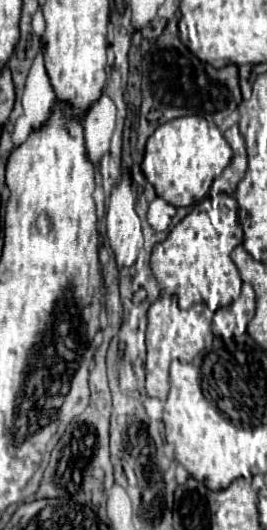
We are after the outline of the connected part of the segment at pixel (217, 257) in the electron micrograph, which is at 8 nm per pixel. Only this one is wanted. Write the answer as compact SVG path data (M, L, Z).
M219 193L202 199L168 237L152 249L152 273L160 289L178 297L180 309L190 309L196 303L206 303L210 309L228 307L240 295L240 273L230 259L236 245L242 243L242 227L238 223L238 205L234 196Z

